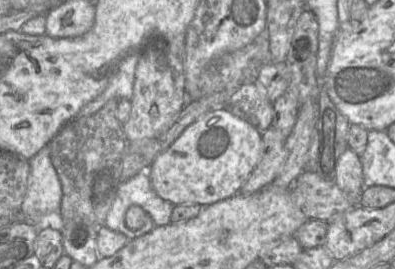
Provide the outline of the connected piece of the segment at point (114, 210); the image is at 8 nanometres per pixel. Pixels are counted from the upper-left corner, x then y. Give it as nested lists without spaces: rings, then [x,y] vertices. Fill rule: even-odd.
[[[143,167],[140,173],[120,184],[105,224],[102,226],[122,232],[130,240],[134,240],[156,226],[172,223],[171,214],[175,205],[158,196],[149,176],[150,167]],[[132,205],[141,206],[147,212],[146,222],[138,230],[129,229],[125,223],[126,212]]]

